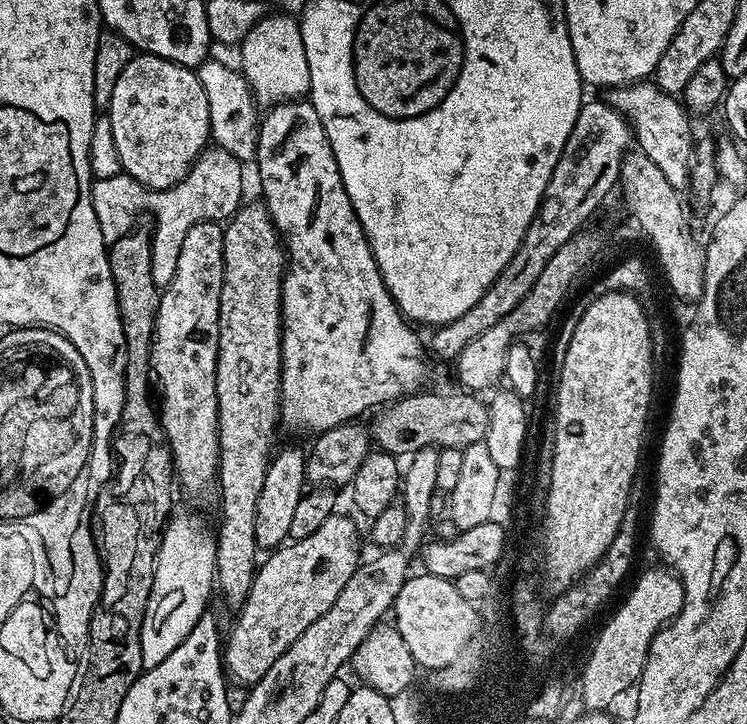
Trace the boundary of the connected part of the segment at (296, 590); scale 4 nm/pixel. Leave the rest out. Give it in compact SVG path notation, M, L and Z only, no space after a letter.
M340 515L326 518L310 538L292 540L275 549L269 555L272 557L257 567L250 594L239 608L237 616L240 617L232 633L229 636L227 633L222 648L224 666L233 681L236 679L243 686L257 684L266 670L286 654L288 647L334 606L334 598L350 582L362 560L360 536L355 522Z

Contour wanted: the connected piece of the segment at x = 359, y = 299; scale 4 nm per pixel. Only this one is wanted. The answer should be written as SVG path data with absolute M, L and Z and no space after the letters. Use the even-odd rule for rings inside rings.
M289 102L278 104L267 109L268 117L264 116L259 121L259 136L257 138L257 152L254 166L260 171L260 188L264 191L262 197L276 231L280 233L280 239L286 253L286 271L282 282L282 298L280 299L280 420L292 432L312 432L319 434L329 432L331 428L337 428L339 424L347 424L360 418L363 412L371 413L381 406L387 406L401 396L415 394L425 387L424 375L428 372L428 364L424 361L426 348L420 345L416 337L417 329L402 315L380 273L380 267L376 265L376 259L372 253L372 247L368 245L368 235L362 230L362 226L356 217L354 206L346 194L346 186L340 177L338 162L332 153L330 142L326 138L326 130L318 118L318 110L314 110L311 102Z

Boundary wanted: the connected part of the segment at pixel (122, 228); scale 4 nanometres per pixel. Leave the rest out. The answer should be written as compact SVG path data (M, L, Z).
M211 150L201 152L191 168L188 177L174 186L161 192L142 186L134 178L123 174L114 178L93 179L92 205L94 214L98 214L98 230L102 230L105 244L111 246L126 233L133 231L136 219L143 212L149 212L156 225L150 228L152 241L152 277L157 288L163 290L174 278L174 270L178 270L178 254L182 254L182 241L186 238L190 226L198 226L198 222L214 220L227 221L241 207L244 196L244 168L240 162L233 163L232 176L228 172L216 172L212 180L204 181L203 172L208 164L214 163L216 156Z

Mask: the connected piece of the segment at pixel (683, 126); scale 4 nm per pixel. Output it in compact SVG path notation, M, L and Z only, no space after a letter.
M651 79L607 89L606 103L615 112L623 114L632 129L635 147L662 170L670 186L677 190L687 189L694 135L688 121L690 113L683 103L673 93L661 90Z

